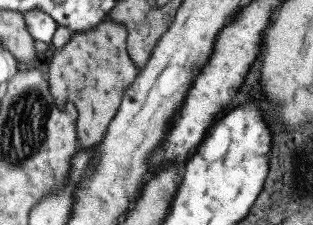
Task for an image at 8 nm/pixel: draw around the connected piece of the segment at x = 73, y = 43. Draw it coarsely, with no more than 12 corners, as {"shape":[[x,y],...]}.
{"shape":[[124,25],[71,32],[46,68],[76,106],[78,149],[101,141],[138,68]]}

